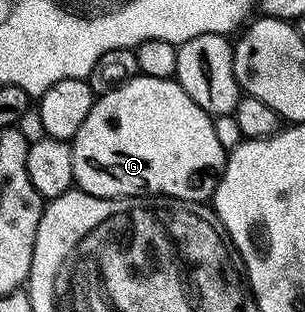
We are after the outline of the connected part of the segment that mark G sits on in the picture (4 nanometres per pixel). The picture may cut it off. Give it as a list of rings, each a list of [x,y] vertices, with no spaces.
[[[138,74],[134,81],[126,81],[118,89],[99,96],[93,102],[82,129],[71,140],[74,161],[74,183],[79,190],[120,199],[123,195],[146,195],[165,199],[185,199],[203,203],[216,194],[220,176],[224,174],[226,152],[214,133],[213,116],[207,115],[199,105],[180,88],[175,78],[146,77]]]

